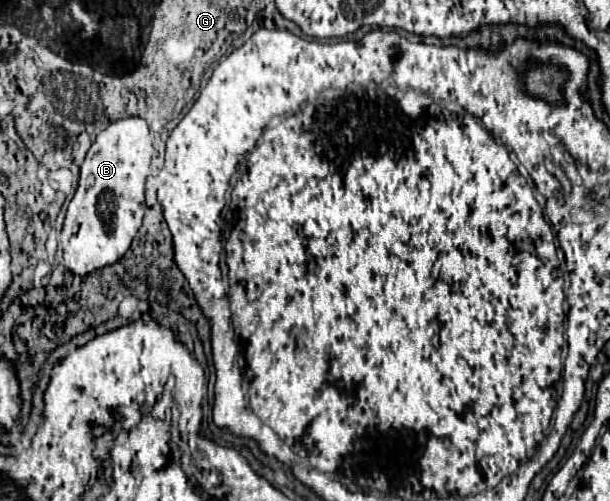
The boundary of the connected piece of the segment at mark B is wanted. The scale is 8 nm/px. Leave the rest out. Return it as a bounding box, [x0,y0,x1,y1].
[60,116,152,276]

